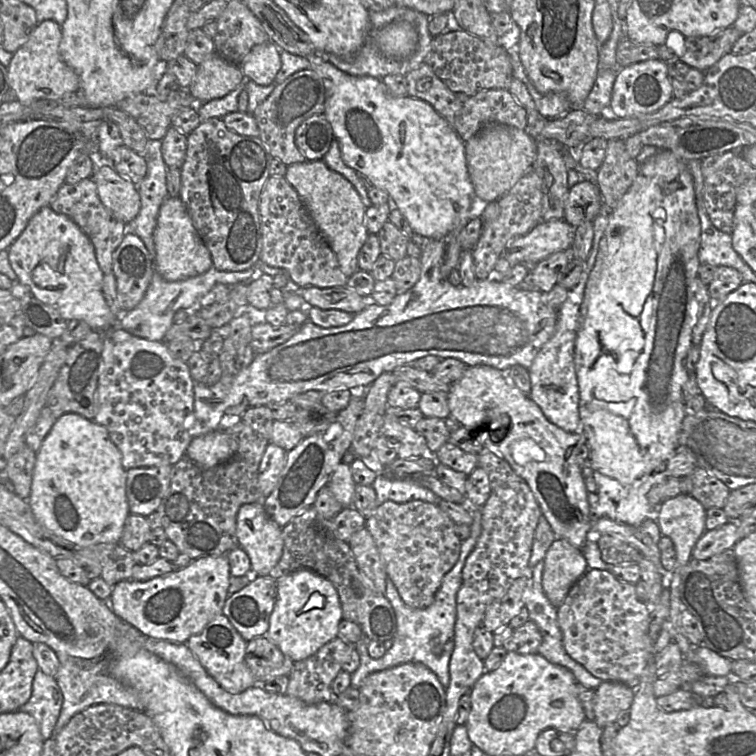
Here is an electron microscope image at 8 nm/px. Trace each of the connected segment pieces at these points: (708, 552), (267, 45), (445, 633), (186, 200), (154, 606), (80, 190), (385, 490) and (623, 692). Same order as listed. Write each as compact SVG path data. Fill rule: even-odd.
M729 521L713 530L706 530L695 544L691 559L706 560L727 549L733 549L740 539L737 521Z
M271 40L256 45L246 56L240 67L247 79L267 86L275 82L275 77L281 69L279 47Z
M470 508L473 515L473 522L470 525L470 536L461 543L460 557L453 568L443 577L434 602L425 609L414 609L407 606L400 597L397 588L387 577L387 585L384 596L389 600L396 615L396 633L393 644L384 656L378 659L371 658L368 654L368 640L364 634L354 644L360 657L359 667L351 674L351 686L359 688L363 680L371 673L389 669L404 663L420 663L433 671L443 687L448 687L449 662L454 649L454 628L456 621L456 595L462 585L462 570L465 561L473 550L476 541L481 533L480 508Z
M221 118L201 121L187 135L186 156L180 168L180 199L218 270L244 271L260 260L259 202L270 177L272 157L260 137L239 135L228 129Z
M226 555L205 556L192 560L184 568L176 568L168 574L146 581L121 580L113 586L109 606L119 618L148 637L187 643L192 635L199 634L211 620L222 614L228 598L230 578L230 565Z
M86 178L75 184L64 183L49 207L58 214L69 217L88 236L95 249L97 263L104 274L112 272L113 254L122 242L128 226L117 220L102 204L93 179Z
M379 473L372 487L376 492L379 505L385 501L405 503L414 500L438 505L442 501L439 496L422 486L414 477L392 477Z
M616 681L602 682L594 690L595 722L601 729L615 723L623 711L630 710L633 698L634 689L627 685Z

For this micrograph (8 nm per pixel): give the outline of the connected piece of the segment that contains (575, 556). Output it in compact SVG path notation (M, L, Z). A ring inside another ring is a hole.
M556 538L544 560L542 586L545 595L557 609L562 605L572 586L588 570L582 549Z

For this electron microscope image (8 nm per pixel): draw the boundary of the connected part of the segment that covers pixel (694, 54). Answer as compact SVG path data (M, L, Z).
M734 27L699 39L686 39L679 32L672 31L665 44L657 46L658 59L668 65L681 61L691 68L705 72L722 56L731 53L732 46L742 35Z

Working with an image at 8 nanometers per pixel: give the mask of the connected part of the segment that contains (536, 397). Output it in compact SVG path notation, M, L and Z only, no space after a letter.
M603 209L593 223L593 243L590 254L584 262L584 270L578 284L568 292L566 301L557 311L554 334L537 353L529 370L531 384L530 399L537 404L545 417L552 424L566 432L576 432L580 427L579 387L575 373L574 349L578 330L579 311L584 298L584 290L589 274L594 266L600 240L608 223L608 211Z

